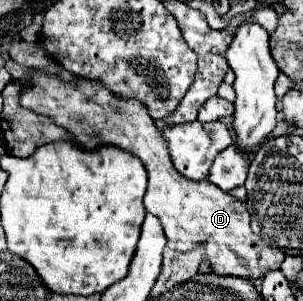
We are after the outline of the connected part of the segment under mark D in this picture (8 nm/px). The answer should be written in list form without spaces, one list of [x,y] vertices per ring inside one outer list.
[[[33,71],[31,81],[23,83],[19,103],[37,115],[53,119],[59,127],[65,127],[87,149],[97,147],[99,143],[111,143],[137,155],[149,173],[145,209],[161,221],[171,249],[191,251],[197,243],[207,243],[205,259],[217,275],[257,279],[267,271],[281,267],[285,253],[269,247],[251,231],[249,211],[243,201],[231,197],[209,181],[189,181],[175,171],[165,139],[137,99],[121,99],[95,79],[75,77],[75,83],[71,83],[61,81],[59,75]]]

